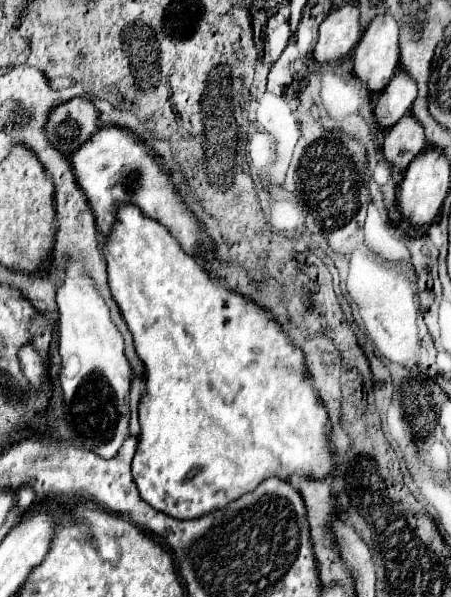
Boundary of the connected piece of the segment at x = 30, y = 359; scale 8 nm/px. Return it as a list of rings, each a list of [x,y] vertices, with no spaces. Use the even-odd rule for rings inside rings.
[[[30,343],[20,349],[20,367],[22,367],[22,373],[26,375],[26,379],[38,389],[42,385],[40,375],[44,371],[44,361]]]

